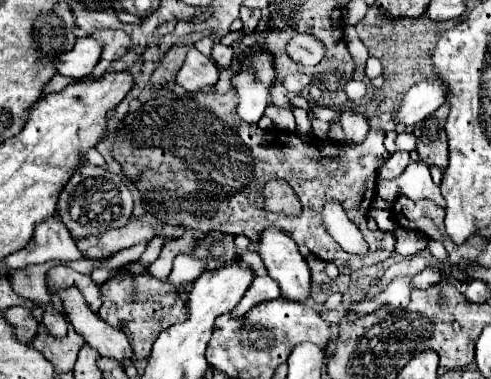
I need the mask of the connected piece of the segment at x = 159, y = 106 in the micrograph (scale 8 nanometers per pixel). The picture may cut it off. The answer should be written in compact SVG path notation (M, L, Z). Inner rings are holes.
M235 90L225 94L171 92L169 96L145 102L137 112L125 116L123 126L115 132L111 154L121 164L127 180L133 182L143 196L145 212L163 224L181 226L185 230L243 234L251 242L257 242L263 230L275 226L289 234L299 246L307 246L311 254L335 264L339 274L353 274L363 266L379 264L391 256L395 236L367 228L367 212L375 198L379 160L383 164L389 158L383 146L383 130L369 130L365 142L353 148L329 140L303 144L297 134L279 130L265 132L257 124L241 124L235 106ZM269 178L283 178L291 184L303 206L299 218L263 210L263 184ZM331 196L341 200L349 220L357 224L367 242L373 242L373 258L345 252L327 234L319 218L319 208L321 202ZM363 200L365 216L361 212Z

